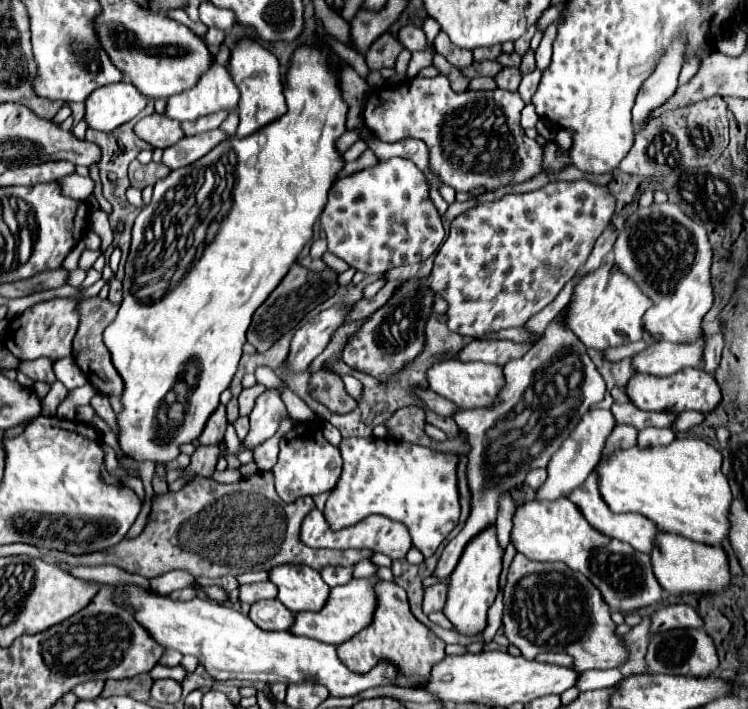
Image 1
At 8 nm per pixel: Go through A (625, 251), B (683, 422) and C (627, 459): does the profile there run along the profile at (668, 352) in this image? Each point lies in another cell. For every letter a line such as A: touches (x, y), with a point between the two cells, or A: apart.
A: touches (678, 342)
B: apart
C: apart

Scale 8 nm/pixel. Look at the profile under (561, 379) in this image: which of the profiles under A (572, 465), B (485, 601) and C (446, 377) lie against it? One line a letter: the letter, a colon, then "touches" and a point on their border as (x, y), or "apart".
A: touches (568, 435)
B: touches (466, 545)
C: touches (495, 400)

